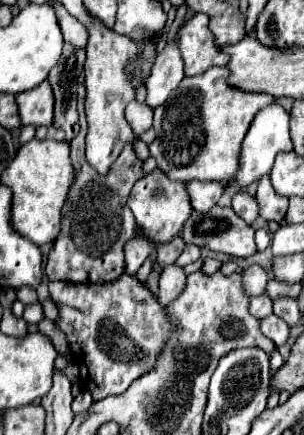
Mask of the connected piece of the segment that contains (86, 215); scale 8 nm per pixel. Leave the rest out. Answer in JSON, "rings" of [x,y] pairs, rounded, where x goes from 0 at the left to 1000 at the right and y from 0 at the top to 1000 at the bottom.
{"rings":[[[276,186],[257,195],[257,260],[263,306],[230,329],[230,361],[250,393],[250,416],[224,444],[204,480],[204,536],[178,554],[158,586],[151,632],[164,646],[237,646],[237,651],[362,651],[408,628],[408,563],[428,549],[467,545],[454,517],[414,471],[434,425],[474,407],[467,370],[447,361],[434,329],[414,329],[355,402],[322,402],[276,361],[276,315],[289,287],[283,276],[283,200]]]}

